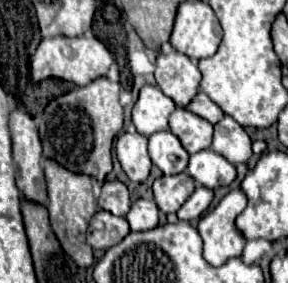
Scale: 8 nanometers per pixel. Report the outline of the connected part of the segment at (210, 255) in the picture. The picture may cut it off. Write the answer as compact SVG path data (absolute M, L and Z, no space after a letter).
M241 189L227 193L219 205L201 217L197 231L203 237L203 257L209 265L219 267L233 257L241 257L245 239L235 229L235 217L245 209L247 197Z

